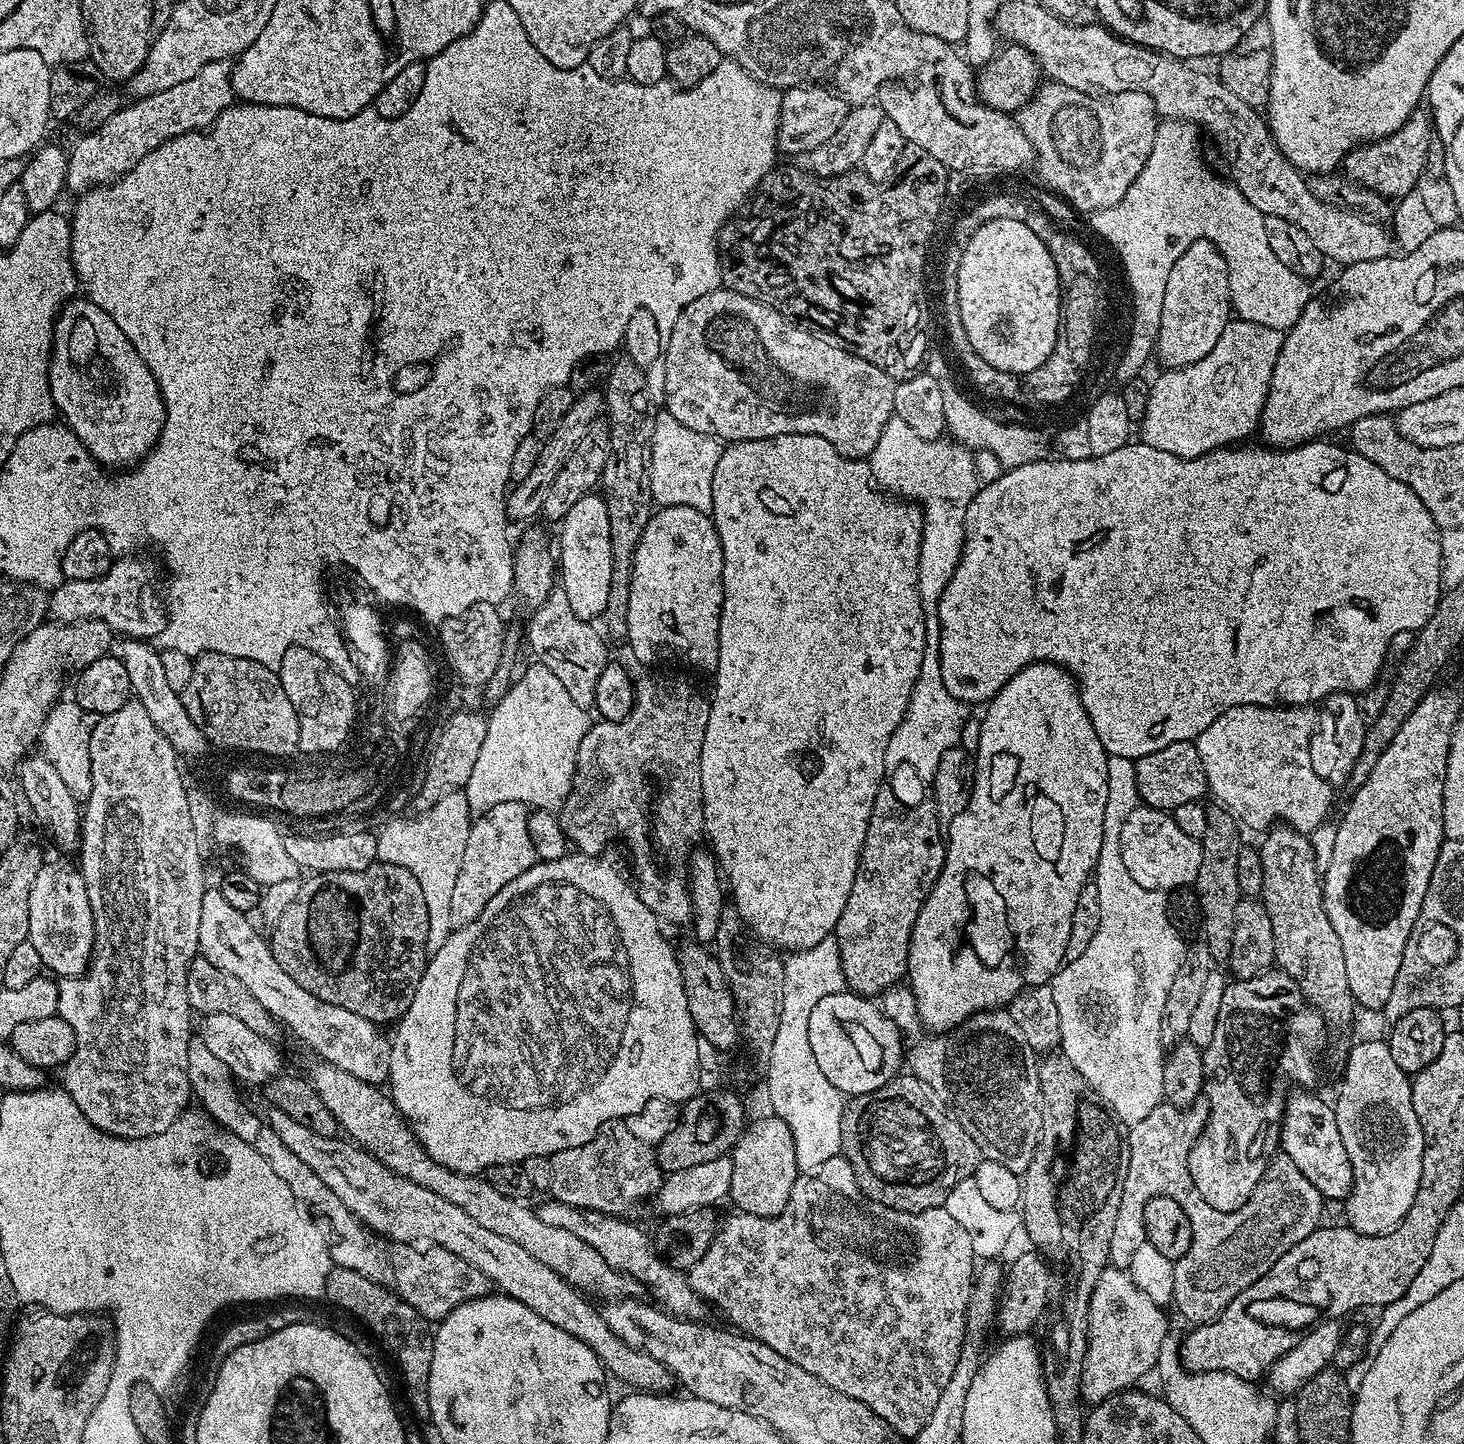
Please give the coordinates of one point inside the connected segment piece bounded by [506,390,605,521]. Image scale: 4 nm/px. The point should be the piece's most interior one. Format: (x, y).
(524, 501)

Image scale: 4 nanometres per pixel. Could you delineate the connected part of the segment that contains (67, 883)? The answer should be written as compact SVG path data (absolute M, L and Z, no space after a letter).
M64 860L41 863L38 878L34 878L34 886L30 890L27 940L38 950L43 967L60 978L81 976L92 961L95 933L90 894L86 894L86 882L79 867Z

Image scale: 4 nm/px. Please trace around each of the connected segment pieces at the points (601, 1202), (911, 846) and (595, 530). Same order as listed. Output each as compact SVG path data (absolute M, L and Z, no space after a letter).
M625 1125L616 1127L616 1132L605 1127L586 1146L574 1146L550 1157L550 1196L551 1199L582 1208L589 1212L602 1212L606 1216L623 1217L631 1208L639 1206L643 1200L651 1201L659 1192L662 1183L662 1171L656 1160L653 1145L634 1138L625 1131Z
M882 786L874 798L874 810L870 810L870 822L866 826L858 870L854 874L854 886L850 886L850 898L846 898L846 907L842 909L842 918L838 918L834 933L838 954L842 958L845 985L857 996L869 998L879 997L907 977L910 934L914 930L918 910L922 910L934 882L938 882L946 847L946 836L935 806L930 802L903 804L896 797L895 790L888 787Z
M589 494L578 498L574 506L559 521L560 552L558 548L558 580L566 599L578 618L589 622L603 617L610 587L610 520L607 518L607 502L603 495Z

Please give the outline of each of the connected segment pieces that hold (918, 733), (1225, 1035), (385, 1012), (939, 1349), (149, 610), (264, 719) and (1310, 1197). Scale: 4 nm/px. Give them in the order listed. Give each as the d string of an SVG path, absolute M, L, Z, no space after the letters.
M892 415L890 422L886 422L882 429L878 446L874 446L872 455L867 457L877 488L893 497L919 504L924 513L924 529L918 550L918 594L926 626L926 646L922 654L922 670L918 670L918 680L914 682L906 714L902 722L898 722L894 734L890 734L884 759L885 769L892 770L899 764L905 764L924 782L931 782L934 778L934 770L938 770L942 754L959 745L962 726L966 726L970 718L969 705L954 698L954 694L950 694L942 683L938 602L960 561L966 510L970 510L978 481L975 458L962 445L948 439L918 438L907 422Z
M1272 970L1266 978L1255 976L1249 980L1233 979L1226 986L1226 994L1222 994L1222 1006L1218 1010L1218 1026L1214 1026L1214 1038L1210 1038L1202 1050L1202 1096L1205 1101L1208 1099L1208 1125L1203 1125L1196 1144L1189 1150L1192 1154L1190 1173L1195 1177L1195 1185L1216 1208L1236 1208L1251 1192L1268 1157L1262 1154L1264 1139L1268 1131L1272 1127L1273 1131L1284 1119L1284 1106L1290 1088L1280 1084L1280 1080L1288 1084L1296 1083L1304 1090L1313 1087L1311 1084L1316 1080L1316 1055L1320 1052L1324 1032L1326 1025L1319 1010L1304 997L1302 990L1298 990L1294 978L1285 972Z
M379 862L361 872L351 872L350 870L317 872L307 878L308 881L305 879L301 883L298 894L294 894L294 902L290 902L290 906L286 906L286 914L282 914L282 918L278 918L278 922L271 929L270 947L274 958L278 958L282 970L286 970L286 974L297 977L304 982L320 980L318 994L322 998L322 1002L330 1002L334 1006L343 1006L346 1010L354 1010L354 1014L362 1014L362 1018L366 1018L378 1026L385 1026L384 1024L388 1023L391 1025L393 1022L399 1021L400 1017L406 1014L410 1002L414 1002L414 990L418 990L418 982L422 982L422 974L430 959L428 946L430 914L426 910L426 898L422 894L422 886L418 886L418 878L414 878L414 874L410 874L410 870L406 870L406 866L394 866Z
M839 1154L827 1159L814 1170L801 1172L790 1190L790 1202L786 1202L777 1216L755 1216L739 1210L733 1213L733 1216L725 1220L723 1217L716 1229L714 1242L710 1242L710 1250L706 1250L706 1254L702 1254L702 1258L694 1262L694 1266L686 1272L690 1286L711 1307L713 1304L733 1324L728 1323L733 1329L760 1340L770 1346L771 1350L776 1350L782 1358L816 1376L824 1385L856 1399L860 1396L860 1384L856 1384L856 1376L852 1376L852 1364L856 1364L856 1360L900 1360L900 1352L928 1352L928 1360L948 1360L953 1368L957 1365L964 1347L965 1314L968 1312L969 1294L974 1283L976 1257L966 1230L962 1230L962 1226L958 1226L958 1222L946 1214L943 1206L921 1212L899 1212L882 1206L862 1194L856 1185L850 1162Z
M128 554L123 558L113 559L110 570L106 574L102 574L102 578L94 578L93 580L64 580L56 588L50 592L50 616L53 621L69 624L70 622L78 622L79 620L101 620L112 627L113 633L119 634L124 638L156 638L159 637L160 631L163 630L166 623L166 608L162 603L162 596L156 593L156 576L148 569L148 564L144 560L139 560L139 555Z
M203 652L193 659L190 683L182 695L190 718L202 730L209 745L273 758L291 757L300 747L298 714L294 714L286 690L282 690L276 668L250 662L250 658Z
M1276 1154L1272 1158L1277 1163L1274 1174L1269 1181L1260 1185L1260 1192L1253 1197L1245 1211L1236 1212L1236 1216L1216 1216L1216 1212L1212 1212L1212 1220L1192 1220L1190 1250L1186 1250L1181 1260L1174 1263L1172 1295L1174 1308L1189 1320L1189 1325L1208 1324L1218 1318L1218 1314L1222 1314L1222 1310L1226 1310L1226 1306L1230 1306L1230 1302L1234 1302L1234 1298L1246 1290L1246 1286L1254 1286L1254 1282L1258 1282L1258 1278L1262 1278L1262 1274L1266 1274L1270 1266L1274 1266L1274 1262L1278 1262L1278 1258L1290 1250L1290 1246L1298 1246L1302 1238L1321 1227L1320 1215L1326 1207L1324 1195L1314 1190L1310 1178L1306 1178L1306 1174L1302 1174L1302 1170L1298 1170L1288 1156Z

